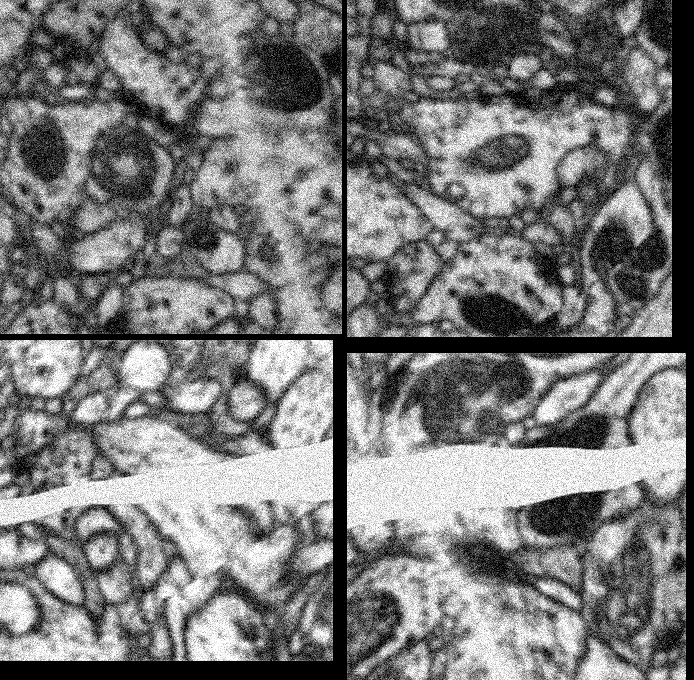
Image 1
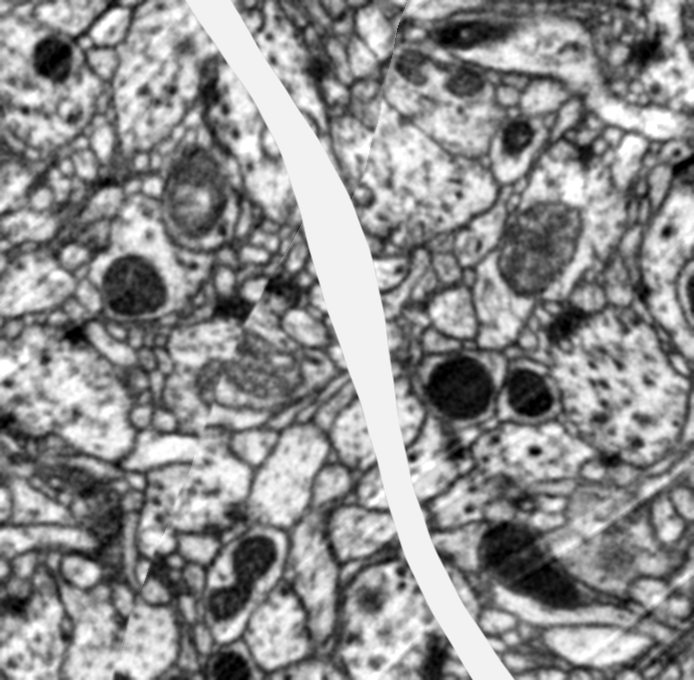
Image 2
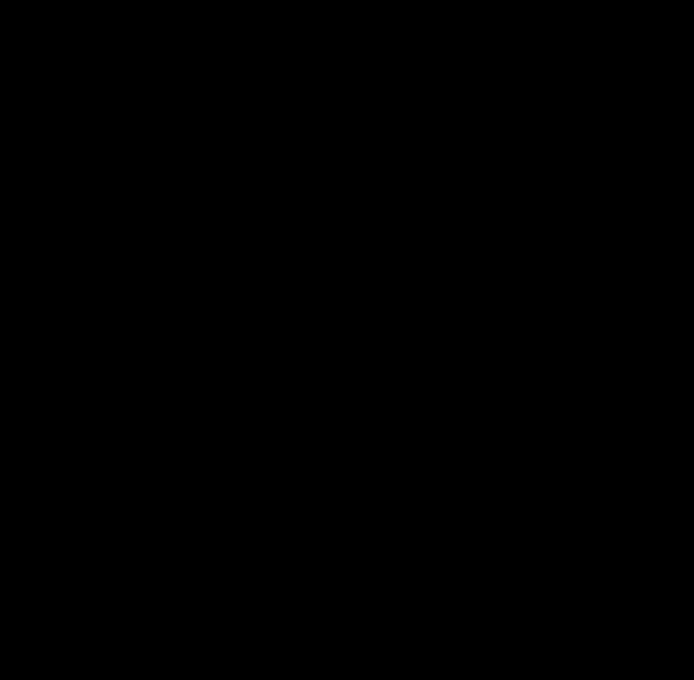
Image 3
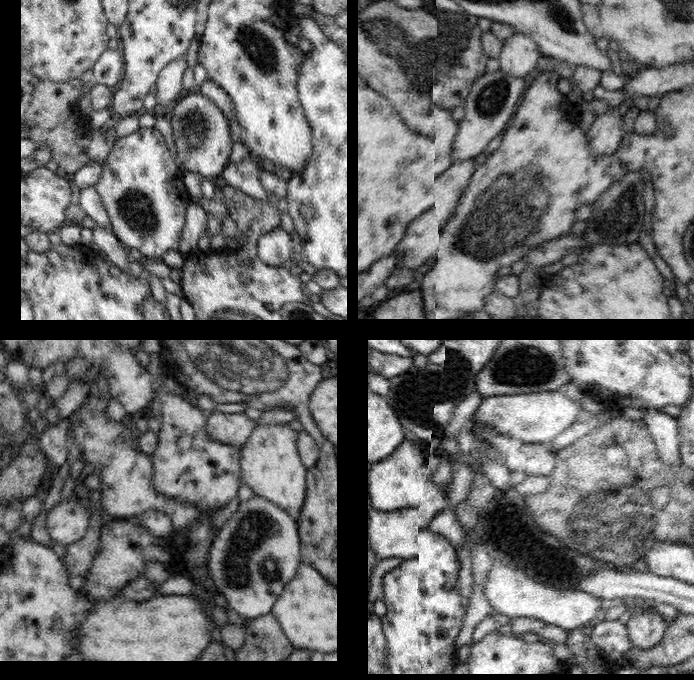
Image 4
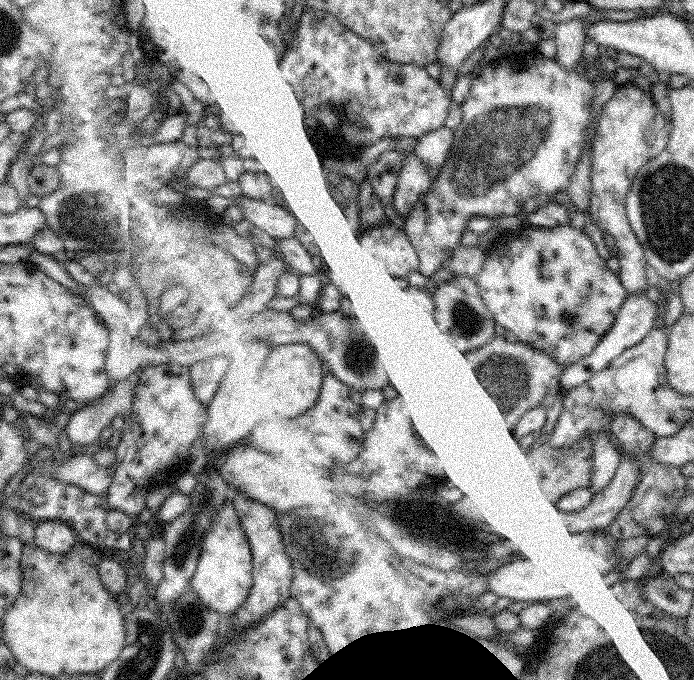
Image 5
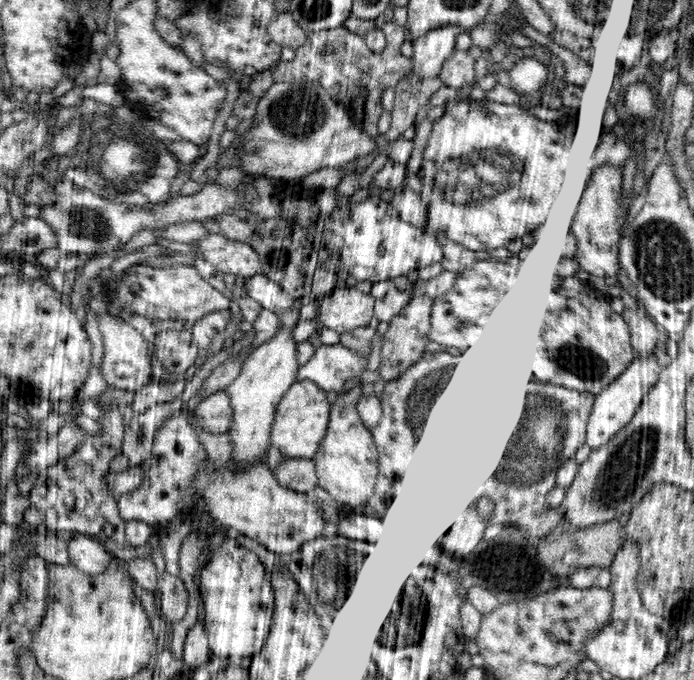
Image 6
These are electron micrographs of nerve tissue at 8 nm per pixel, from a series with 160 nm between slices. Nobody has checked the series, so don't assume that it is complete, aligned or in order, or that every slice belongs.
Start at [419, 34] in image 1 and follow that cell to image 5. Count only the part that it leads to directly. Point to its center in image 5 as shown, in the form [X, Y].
[467, 29]

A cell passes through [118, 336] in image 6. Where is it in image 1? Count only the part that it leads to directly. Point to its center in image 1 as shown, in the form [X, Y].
[144, 366]

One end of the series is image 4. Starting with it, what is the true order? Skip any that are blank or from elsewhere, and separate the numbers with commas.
4, 2, 5, 6, 1

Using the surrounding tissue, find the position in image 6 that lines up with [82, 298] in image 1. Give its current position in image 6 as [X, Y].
[53, 275]

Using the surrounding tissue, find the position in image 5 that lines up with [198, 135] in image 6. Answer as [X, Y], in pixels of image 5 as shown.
[201, 89]

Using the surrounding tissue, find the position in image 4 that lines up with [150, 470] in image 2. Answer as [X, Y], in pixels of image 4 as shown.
[158, 413]

